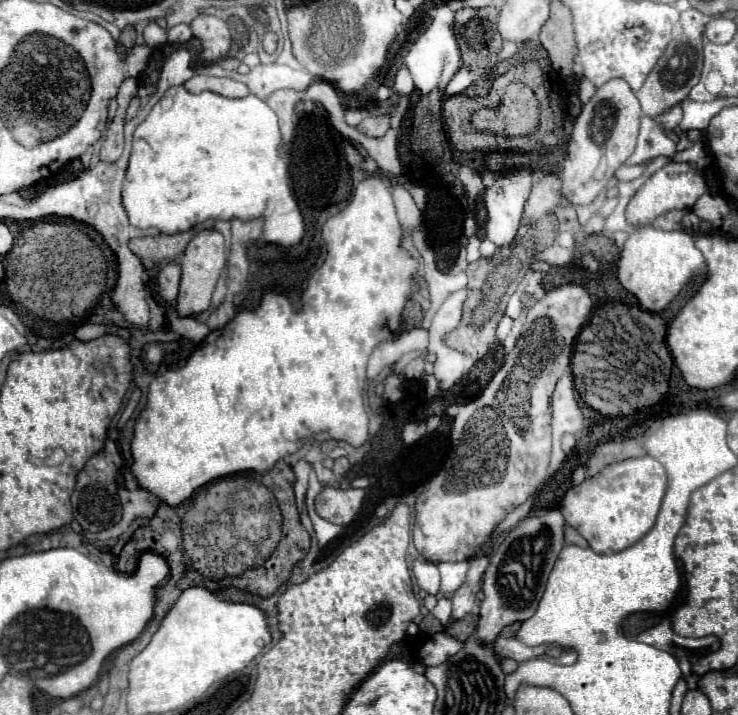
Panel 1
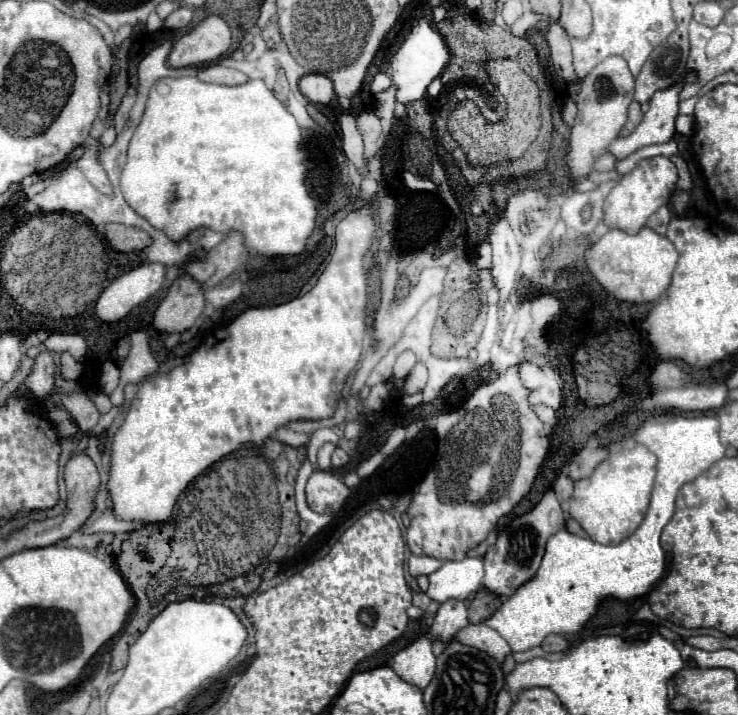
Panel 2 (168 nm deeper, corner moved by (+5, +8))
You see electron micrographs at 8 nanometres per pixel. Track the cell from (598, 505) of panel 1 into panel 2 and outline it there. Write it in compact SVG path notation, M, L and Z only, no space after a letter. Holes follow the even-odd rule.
M645 446L613 452L595 468L589 478L575 482L575 492L569 500L569 514L581 524L593 542L619 544L643 522L651 500L655 472L657 458Z

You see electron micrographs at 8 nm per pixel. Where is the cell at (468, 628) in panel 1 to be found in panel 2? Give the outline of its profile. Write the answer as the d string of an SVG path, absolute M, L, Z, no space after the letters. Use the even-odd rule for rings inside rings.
M479 590L475 600L469 604L469 622L471 624L485 622L489 616L493 616L497 608L501 608L501 604L503 604L503 598L497 598L487 590Z

